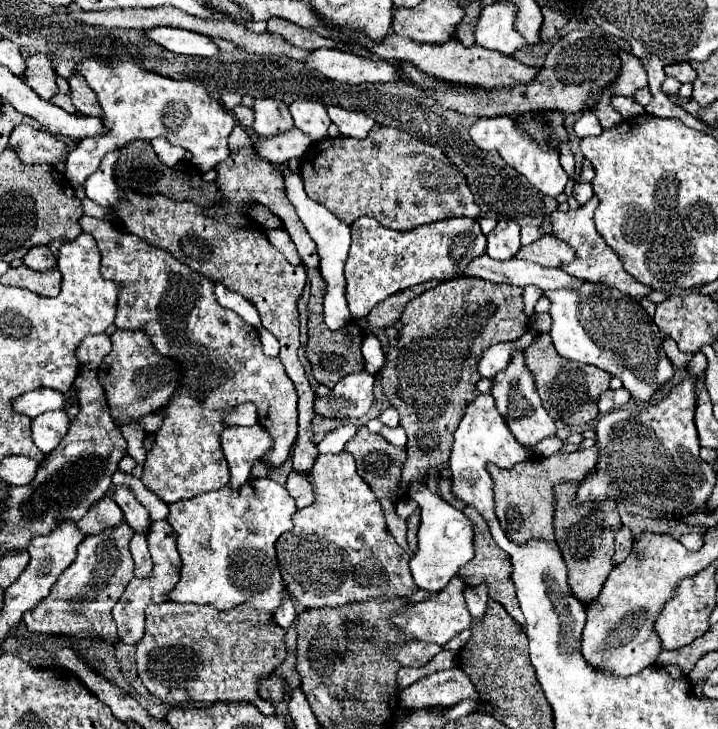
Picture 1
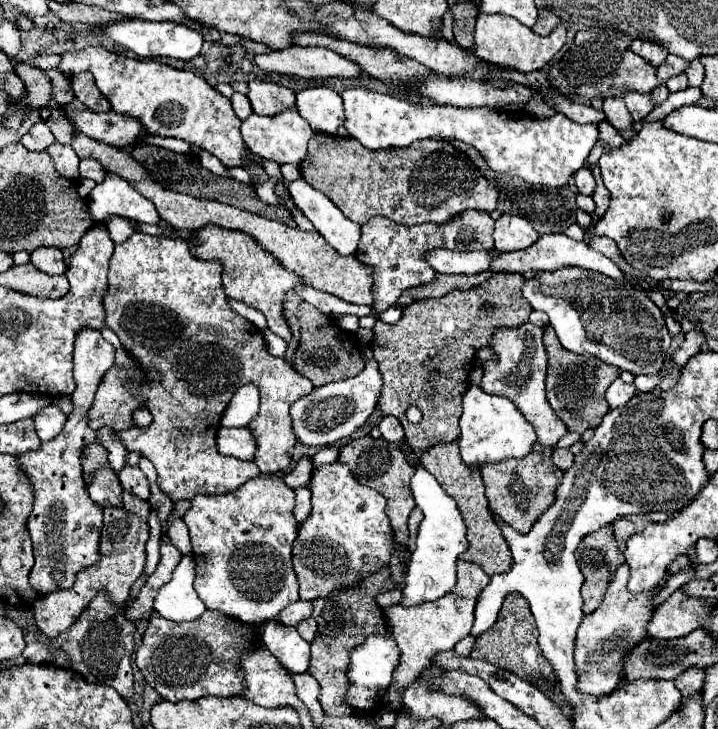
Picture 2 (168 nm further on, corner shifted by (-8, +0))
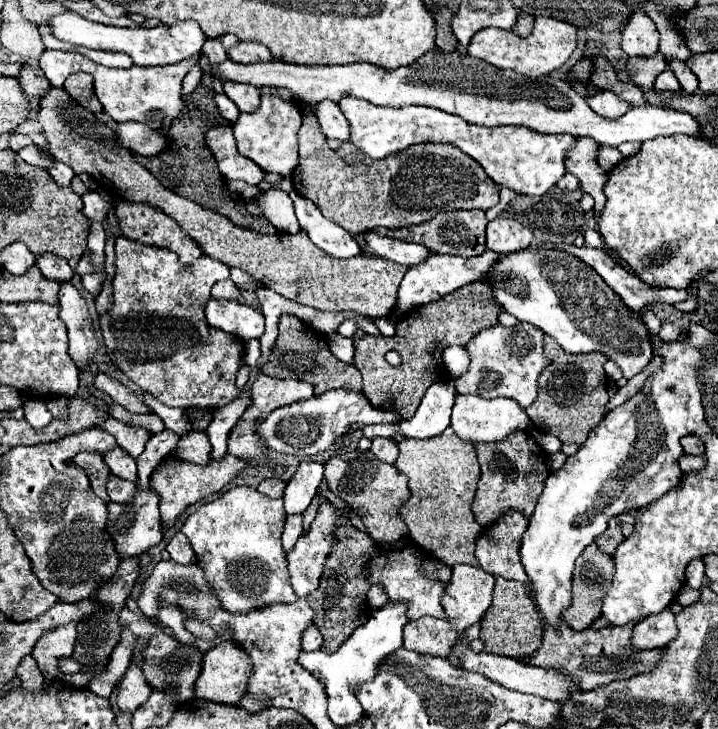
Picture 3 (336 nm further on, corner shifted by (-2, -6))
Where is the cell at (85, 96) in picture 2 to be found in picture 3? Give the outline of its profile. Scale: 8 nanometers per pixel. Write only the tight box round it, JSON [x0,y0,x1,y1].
[64,72,102,114]

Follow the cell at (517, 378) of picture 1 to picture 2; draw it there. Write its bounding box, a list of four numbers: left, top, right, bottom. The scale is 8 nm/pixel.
[482,322,568,448]

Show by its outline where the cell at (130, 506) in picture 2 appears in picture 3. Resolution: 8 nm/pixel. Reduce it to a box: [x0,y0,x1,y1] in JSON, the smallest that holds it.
[106,474,136,502]

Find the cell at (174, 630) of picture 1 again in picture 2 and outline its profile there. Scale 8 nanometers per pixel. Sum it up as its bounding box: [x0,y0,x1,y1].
[136,610,260,702]

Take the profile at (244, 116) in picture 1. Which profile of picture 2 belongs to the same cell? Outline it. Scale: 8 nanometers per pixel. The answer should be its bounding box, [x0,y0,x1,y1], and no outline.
[230,94,252,120]

